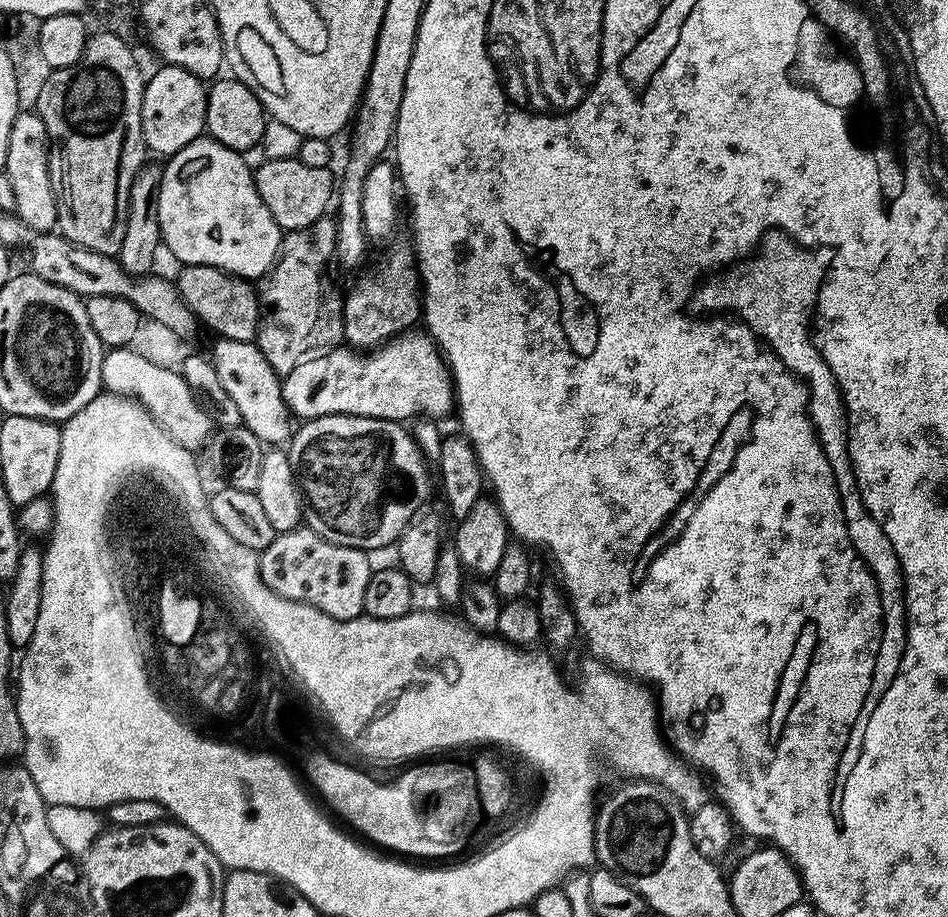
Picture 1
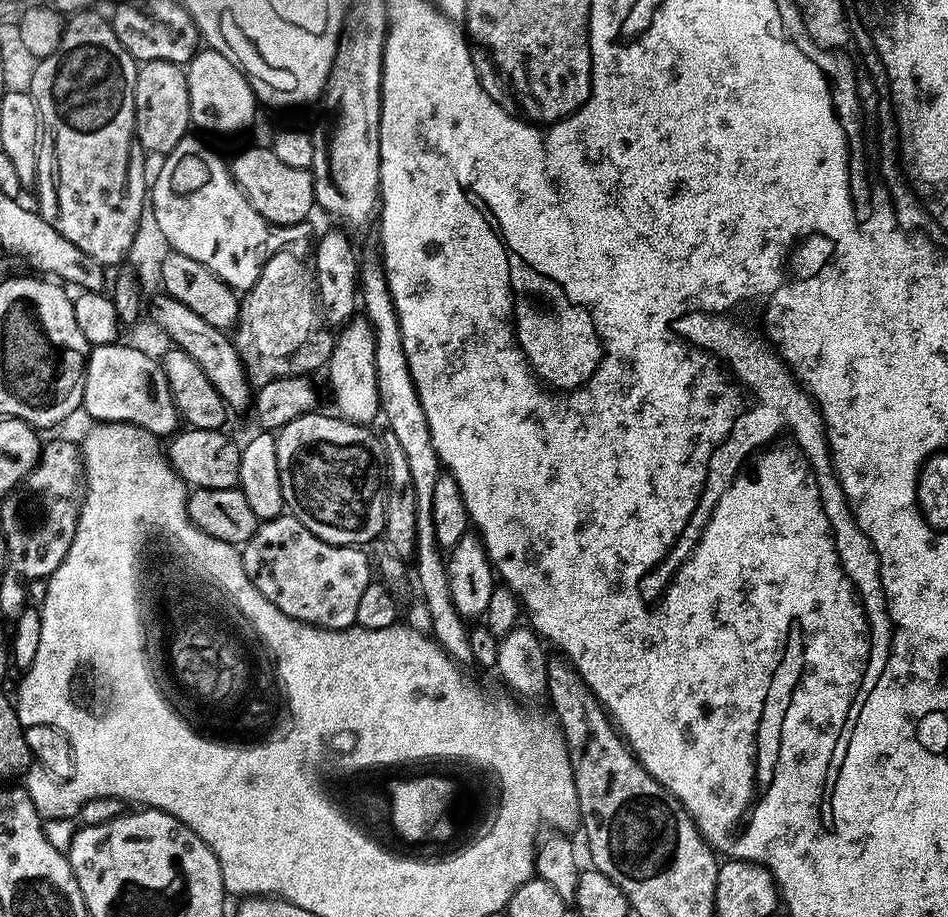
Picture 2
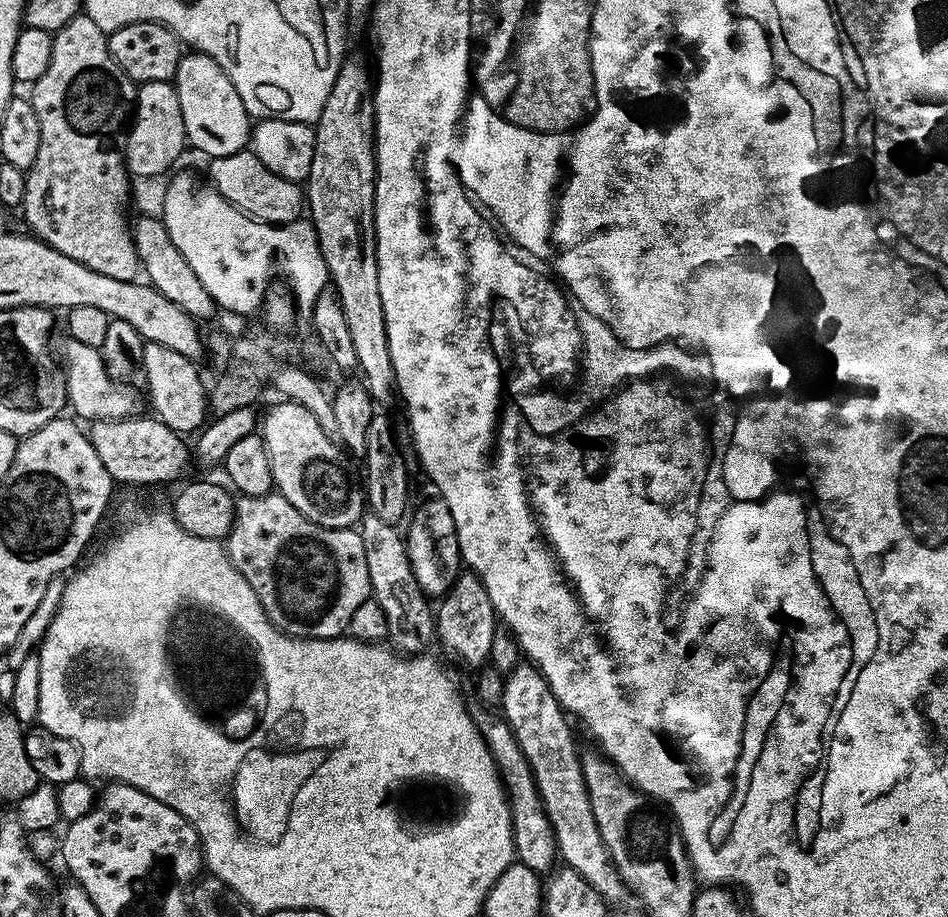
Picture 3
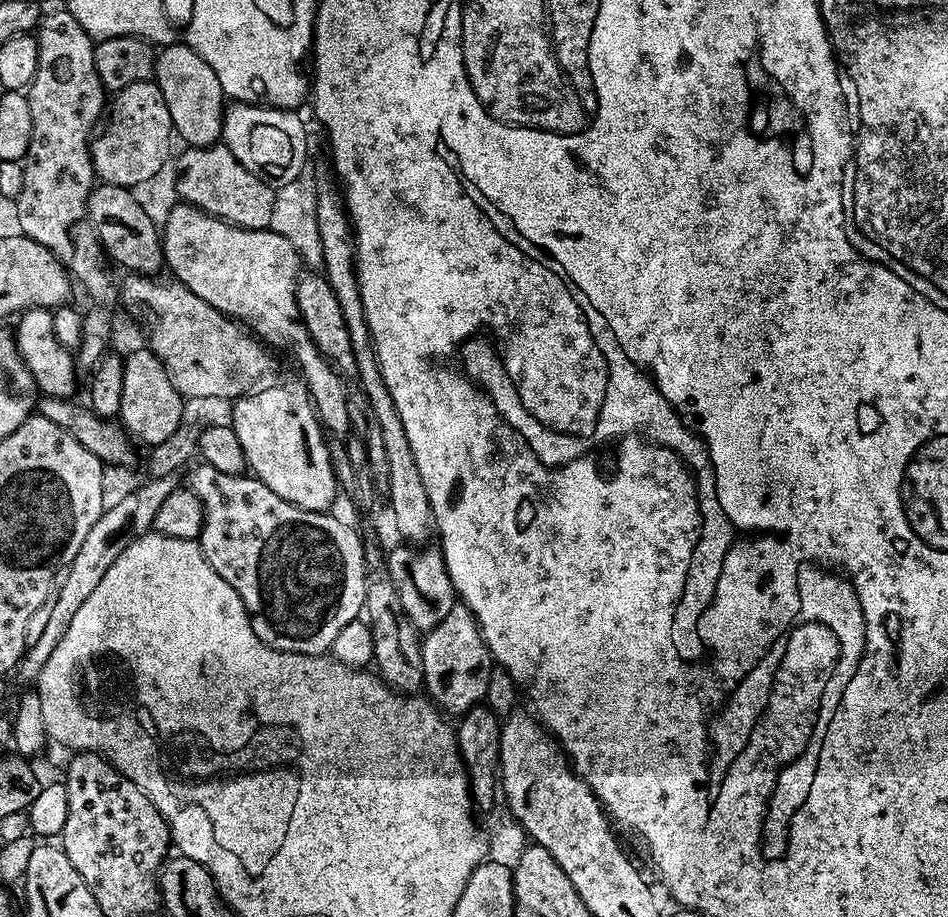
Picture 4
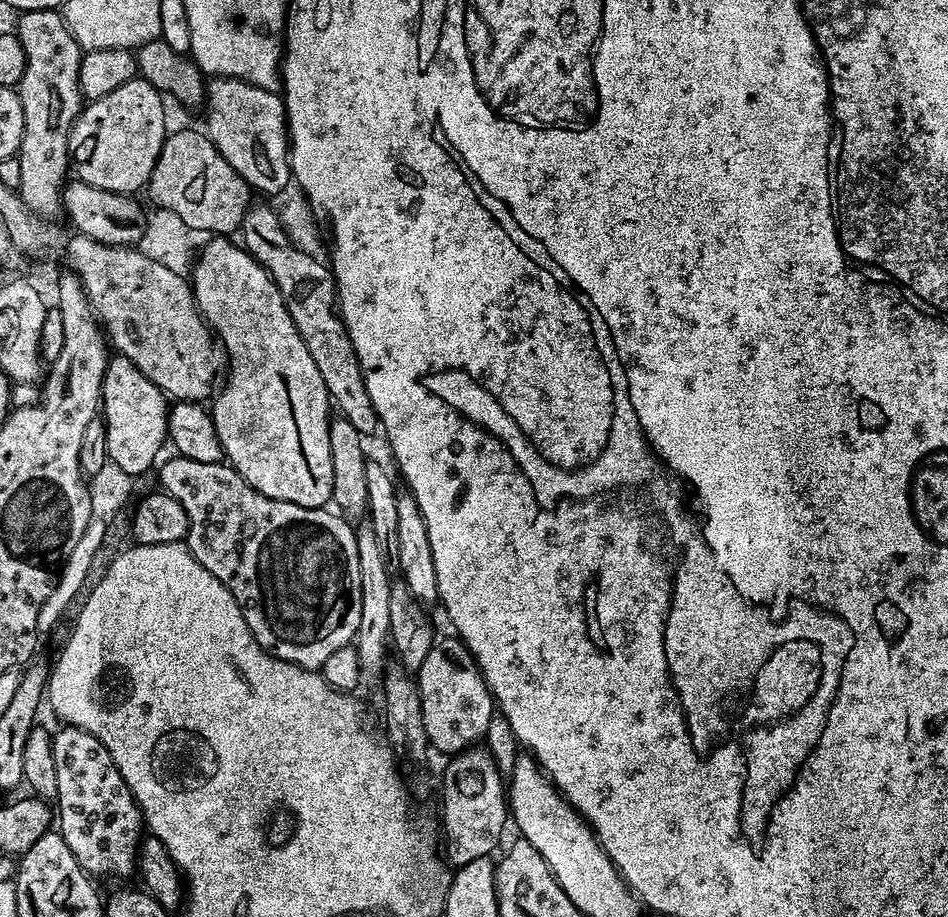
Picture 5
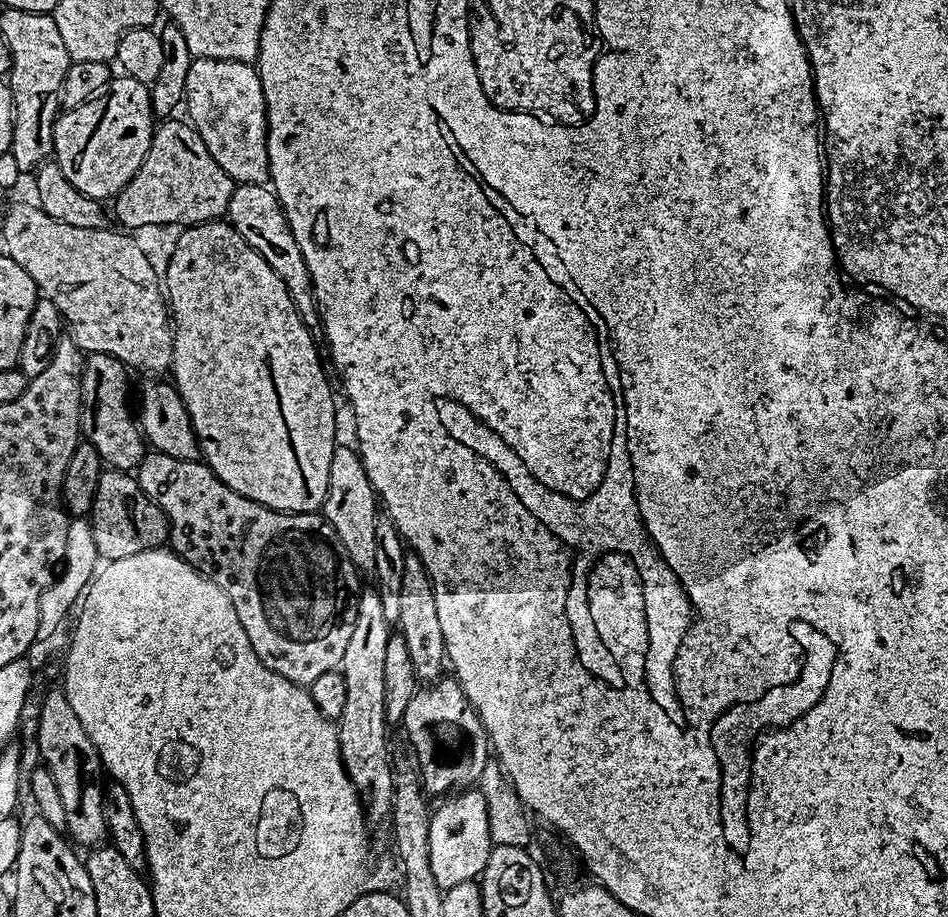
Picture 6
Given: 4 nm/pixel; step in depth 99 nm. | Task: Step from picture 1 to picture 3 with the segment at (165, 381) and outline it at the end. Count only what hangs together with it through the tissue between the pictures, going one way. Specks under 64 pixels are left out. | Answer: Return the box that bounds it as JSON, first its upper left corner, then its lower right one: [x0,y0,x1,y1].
[54,338,137,422]

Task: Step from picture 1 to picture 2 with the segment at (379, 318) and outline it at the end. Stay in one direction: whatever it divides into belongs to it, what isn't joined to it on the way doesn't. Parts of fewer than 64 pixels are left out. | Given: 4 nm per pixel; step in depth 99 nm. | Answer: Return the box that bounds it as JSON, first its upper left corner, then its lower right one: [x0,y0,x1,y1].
[326,316,381,425]

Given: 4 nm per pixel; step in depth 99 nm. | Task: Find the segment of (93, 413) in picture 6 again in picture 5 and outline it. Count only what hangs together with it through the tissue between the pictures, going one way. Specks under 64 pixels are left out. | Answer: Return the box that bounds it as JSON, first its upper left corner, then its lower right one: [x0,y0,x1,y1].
[101,353,169,478]

